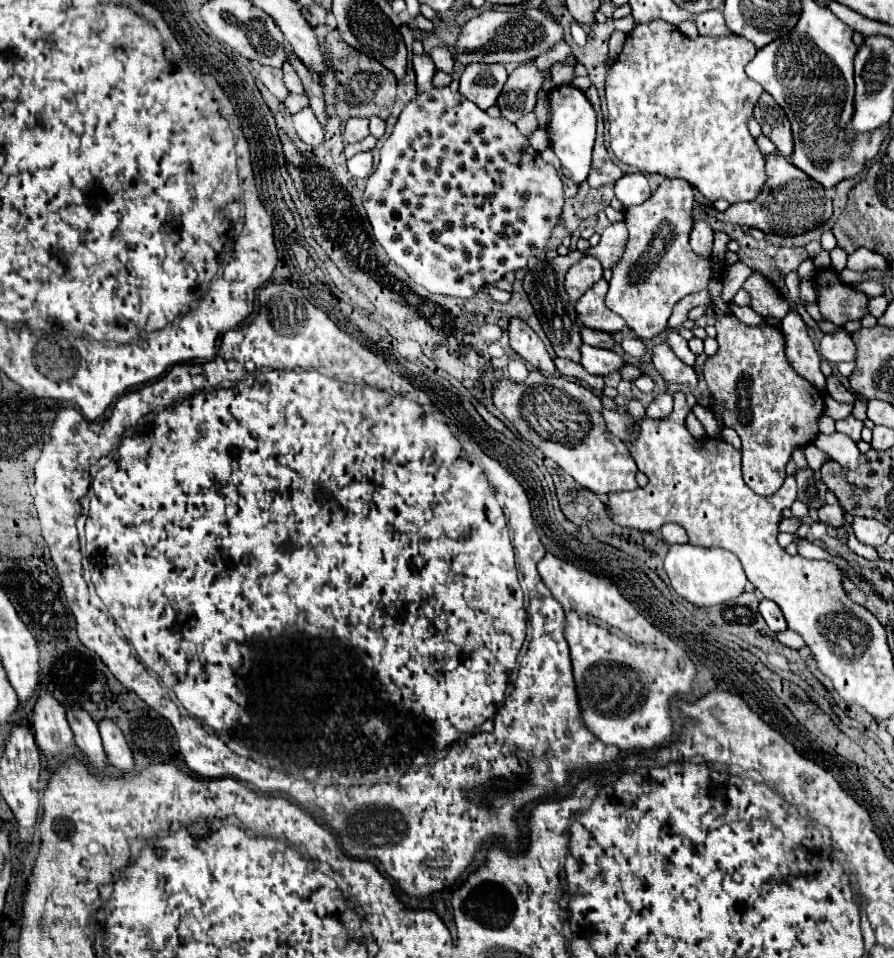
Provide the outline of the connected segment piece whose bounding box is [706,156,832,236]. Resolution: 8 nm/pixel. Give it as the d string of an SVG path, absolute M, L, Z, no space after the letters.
M766 156L766 186L760 196L748 204L732 204L726 212L706 208L708 214L718 216L724 222L758 228L764 234L778 236L798 236L814 228L820 228L832 216L832 200L826 194L826 188L812 180L808 174L792 166L784 156Z

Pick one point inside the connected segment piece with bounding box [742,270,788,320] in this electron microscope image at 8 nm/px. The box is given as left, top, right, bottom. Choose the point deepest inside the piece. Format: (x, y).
(765, 299)

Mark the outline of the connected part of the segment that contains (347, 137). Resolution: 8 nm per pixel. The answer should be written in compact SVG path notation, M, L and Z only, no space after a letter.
M350 118L346 122L344 130L344 142L360 142L362 138L368 136L368 120L366 118Z

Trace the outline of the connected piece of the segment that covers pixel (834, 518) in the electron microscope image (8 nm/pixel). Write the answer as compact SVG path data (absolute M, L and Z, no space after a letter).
M824 506L818 510L818 516L824 524L832 526L832 528L842 528L844 526L844 512L840 506Z

